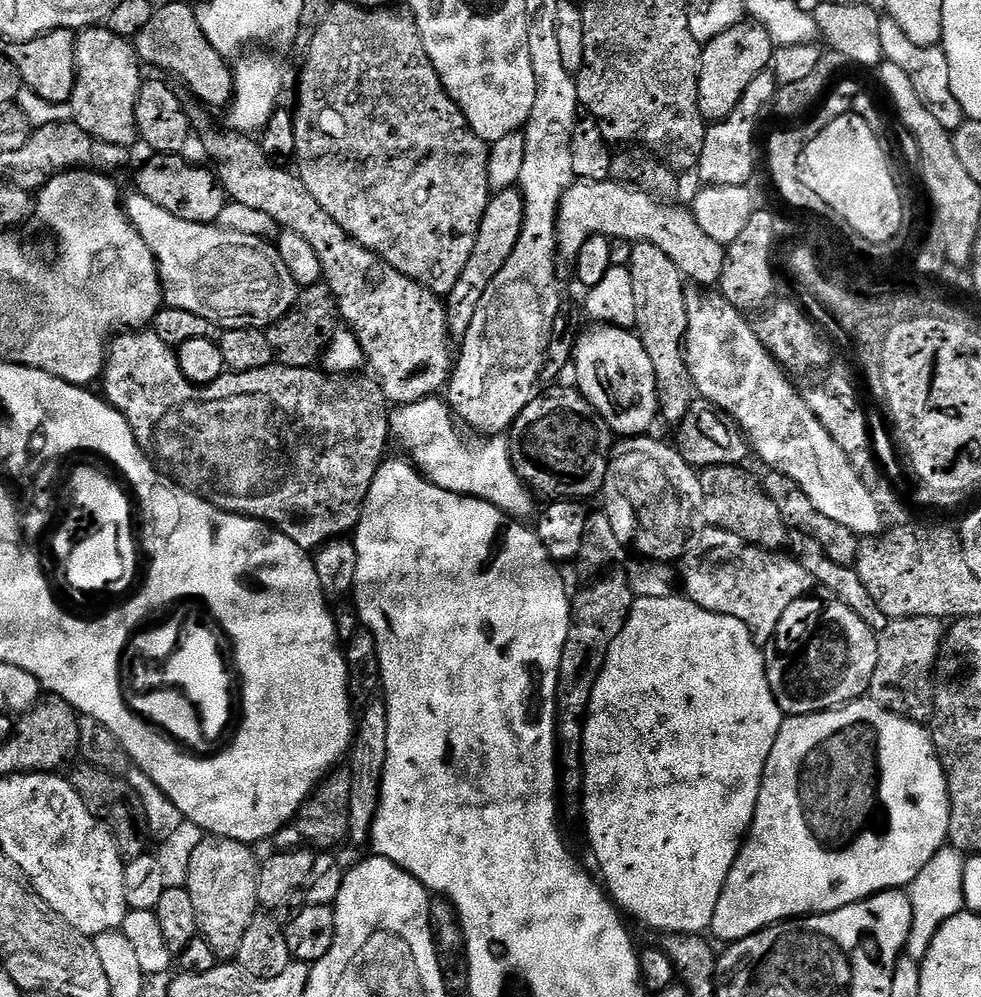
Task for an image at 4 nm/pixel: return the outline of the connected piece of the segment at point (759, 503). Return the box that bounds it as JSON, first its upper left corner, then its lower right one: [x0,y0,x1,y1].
[699,464,790,550]

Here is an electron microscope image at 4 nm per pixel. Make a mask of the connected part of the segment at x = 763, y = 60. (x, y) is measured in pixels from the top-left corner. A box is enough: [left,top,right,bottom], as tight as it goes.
[698,22,774,121]

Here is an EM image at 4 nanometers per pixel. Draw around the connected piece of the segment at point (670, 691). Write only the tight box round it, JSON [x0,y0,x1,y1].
[582,594,786,934]

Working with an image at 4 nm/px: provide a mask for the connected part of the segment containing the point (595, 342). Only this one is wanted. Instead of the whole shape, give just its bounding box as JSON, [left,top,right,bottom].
[574,323,661,437]

